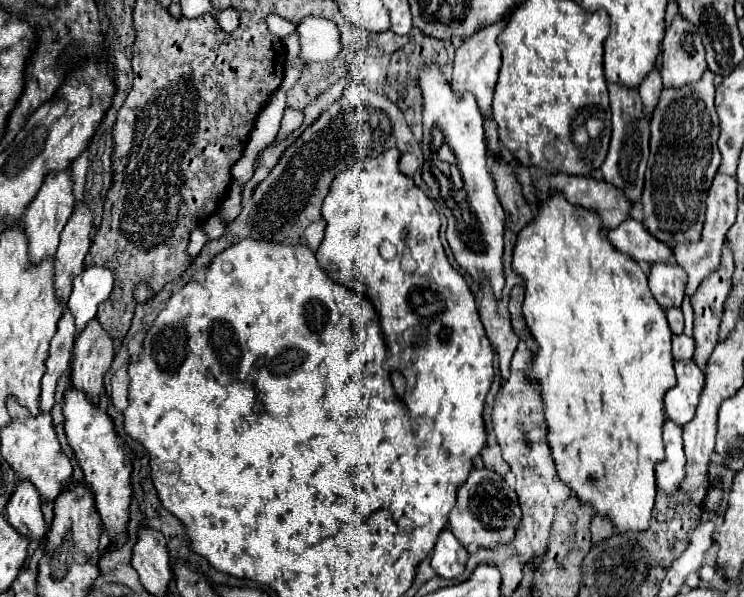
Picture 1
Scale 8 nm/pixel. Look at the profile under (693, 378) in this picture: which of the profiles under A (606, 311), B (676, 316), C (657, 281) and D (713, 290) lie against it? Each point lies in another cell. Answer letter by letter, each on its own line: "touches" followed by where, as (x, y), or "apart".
A: touches (669, 389)
B: apart
C: apart
D: touches (697, 365)

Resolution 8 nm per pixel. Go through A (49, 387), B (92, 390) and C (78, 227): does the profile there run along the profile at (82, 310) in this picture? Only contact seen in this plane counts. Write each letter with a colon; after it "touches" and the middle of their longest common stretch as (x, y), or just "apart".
A: touches (72, 319)
B: touches (86, 325)
C: touches (72, 286)

